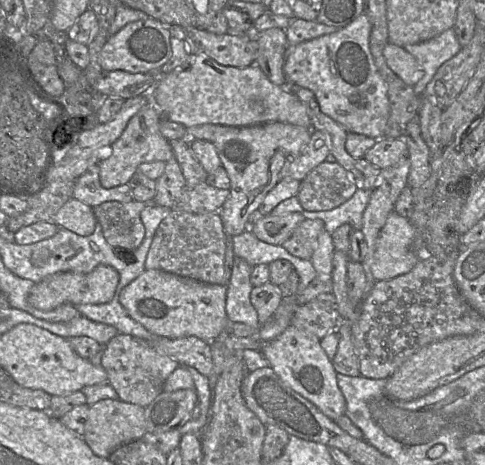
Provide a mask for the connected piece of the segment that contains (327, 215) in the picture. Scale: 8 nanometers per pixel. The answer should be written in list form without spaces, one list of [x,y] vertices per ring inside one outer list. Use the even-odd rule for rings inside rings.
[[[357,189],[350,199],[340,206],[327,211],[306,211],[301,214],[306,219],[320,219],[324,222],[325,230],[330,234],[343,224],[351,225],[361,231],[363,212],[370,199],[370,191]]]

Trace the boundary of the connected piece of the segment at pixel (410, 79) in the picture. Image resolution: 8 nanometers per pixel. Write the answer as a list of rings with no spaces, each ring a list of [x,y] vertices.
[[[388,42],[383,55],[388,67],[408,86],[413,87],[423,77],[423,68],[404,47]]]

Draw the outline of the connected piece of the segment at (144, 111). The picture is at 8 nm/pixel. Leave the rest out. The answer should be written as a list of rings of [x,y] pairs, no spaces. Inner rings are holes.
[[[150,99],[149,103],[130,119],[122,135],[99,162],[100,183],[104,188],[109,189],[128,184],[143,163],[154,161],[167,163],[175,158],[170,142],[162,135],[159,125],[160,113]]]

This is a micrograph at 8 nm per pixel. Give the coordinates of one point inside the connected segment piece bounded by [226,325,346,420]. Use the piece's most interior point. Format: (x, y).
(296, 356)

